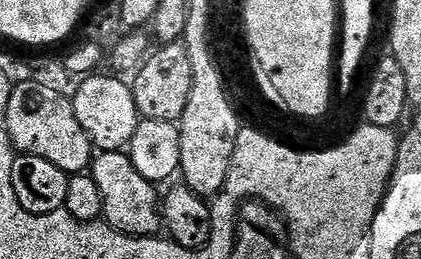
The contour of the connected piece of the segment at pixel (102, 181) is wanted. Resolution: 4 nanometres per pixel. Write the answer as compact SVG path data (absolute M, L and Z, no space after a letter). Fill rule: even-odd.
M104 151L95 154L88 173L100 188L100 197L104 197L102 219L106 226L113 231L135 235L141 239L157 236L159 234L157 231L163 230L159 188L144 177L140 177L140 173L136 173L126 151Z

